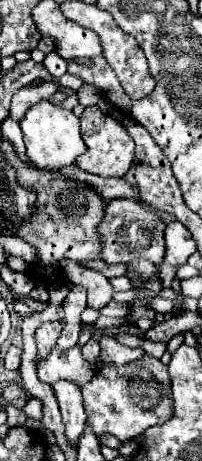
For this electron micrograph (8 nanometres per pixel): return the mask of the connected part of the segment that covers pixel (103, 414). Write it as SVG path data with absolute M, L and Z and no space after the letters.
M144 355L124 367L98 367L92 381L82 387L84 409L88 415L88 425L94 433L104 431L116 435L120 441L138 437L144 429L168 421L172 415L172 389L168 369L160 359Z

